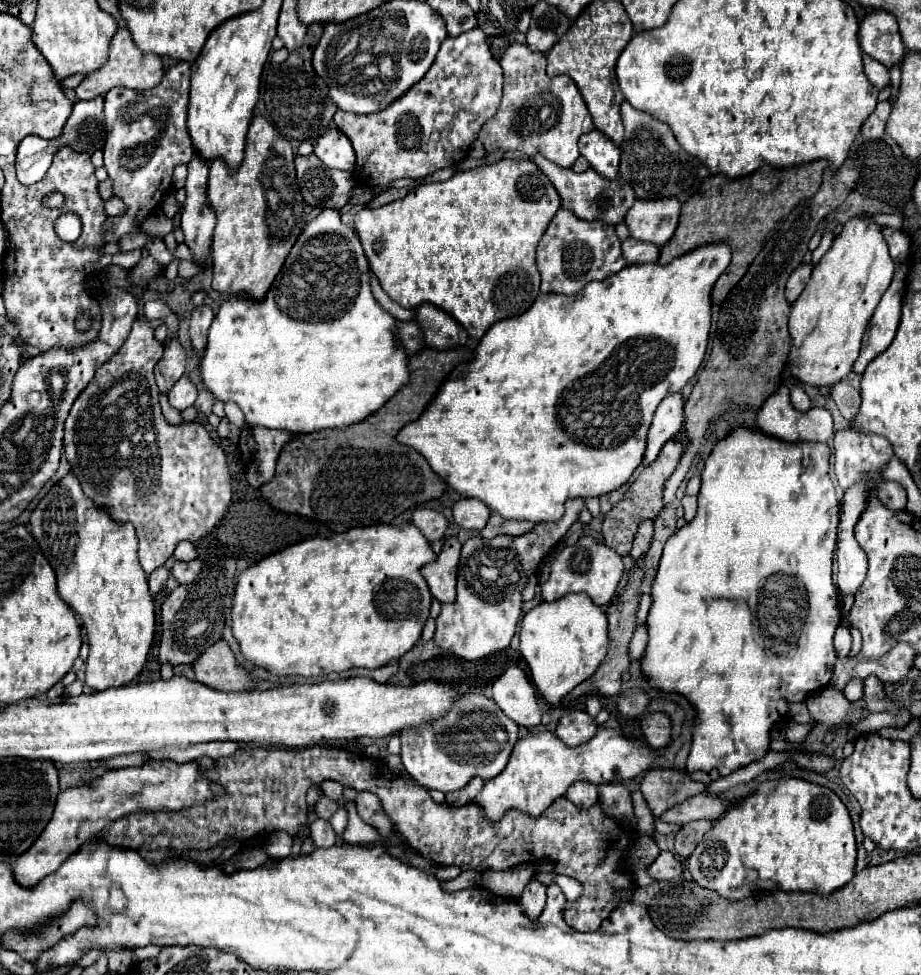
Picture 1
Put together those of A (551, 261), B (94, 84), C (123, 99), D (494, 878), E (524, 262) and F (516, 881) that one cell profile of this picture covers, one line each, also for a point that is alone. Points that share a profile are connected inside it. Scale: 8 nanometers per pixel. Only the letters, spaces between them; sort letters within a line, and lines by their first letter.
A
B
C
D F
E

